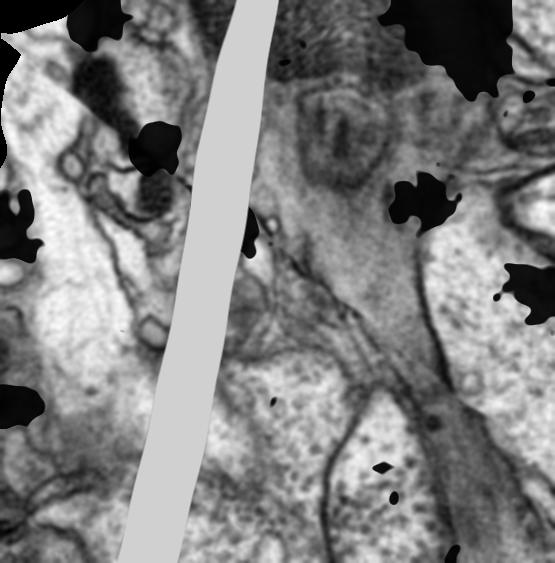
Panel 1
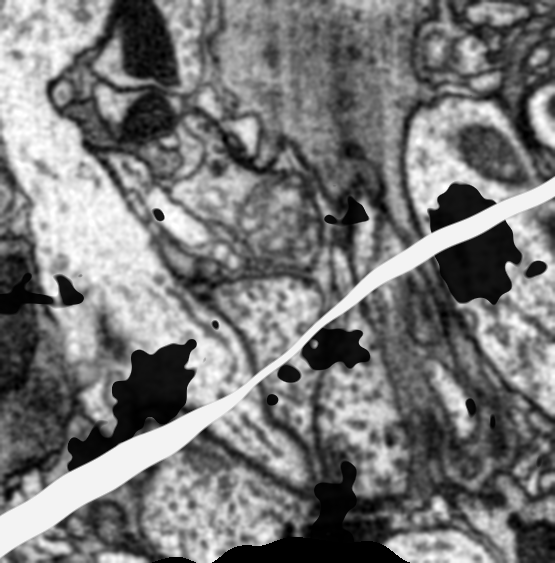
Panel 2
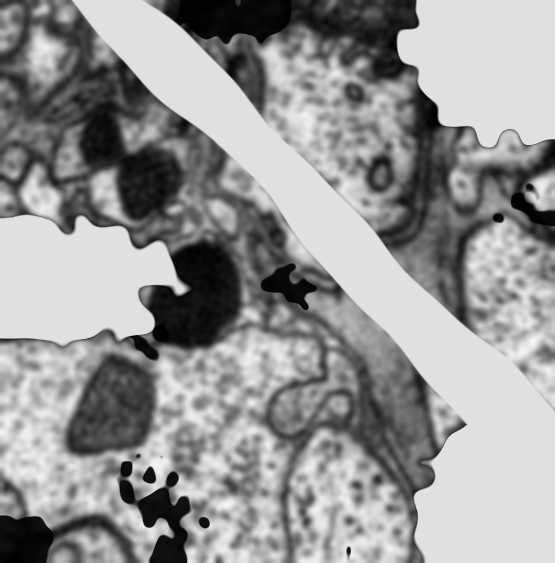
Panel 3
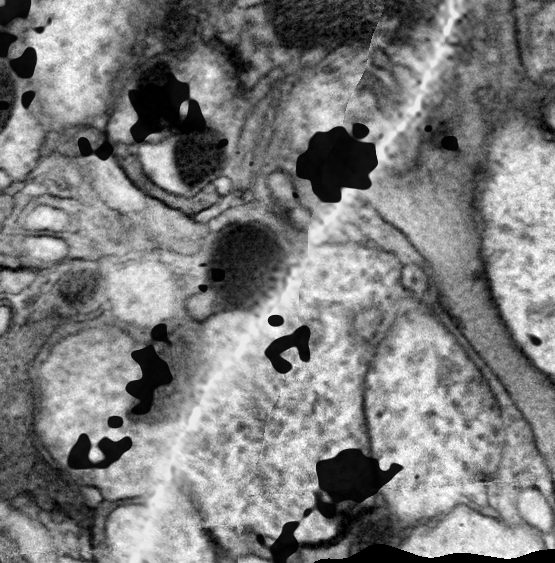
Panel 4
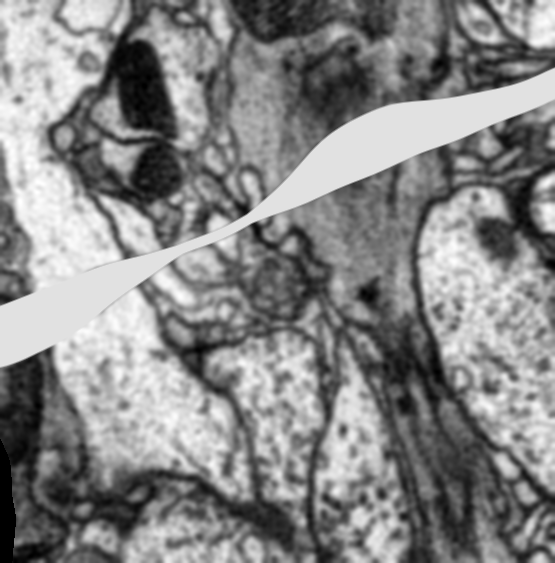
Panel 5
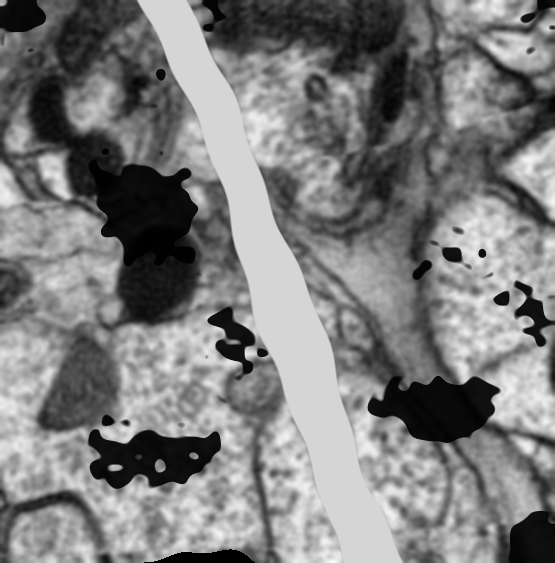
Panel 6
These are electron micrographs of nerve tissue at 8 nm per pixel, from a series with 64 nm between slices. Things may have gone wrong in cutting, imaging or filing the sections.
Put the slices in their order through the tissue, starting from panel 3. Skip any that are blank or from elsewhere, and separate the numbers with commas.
3, 6, 4, 1, 5, 2

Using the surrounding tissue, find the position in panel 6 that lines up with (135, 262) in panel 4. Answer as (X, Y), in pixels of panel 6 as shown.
(56, 265)

